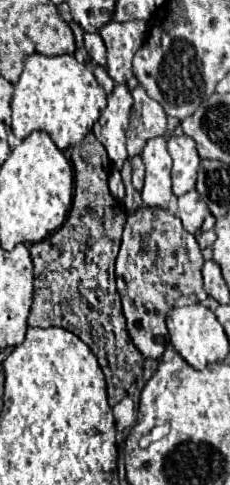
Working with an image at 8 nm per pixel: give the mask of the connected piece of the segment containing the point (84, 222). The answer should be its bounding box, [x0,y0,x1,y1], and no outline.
[29,132,145,406]

